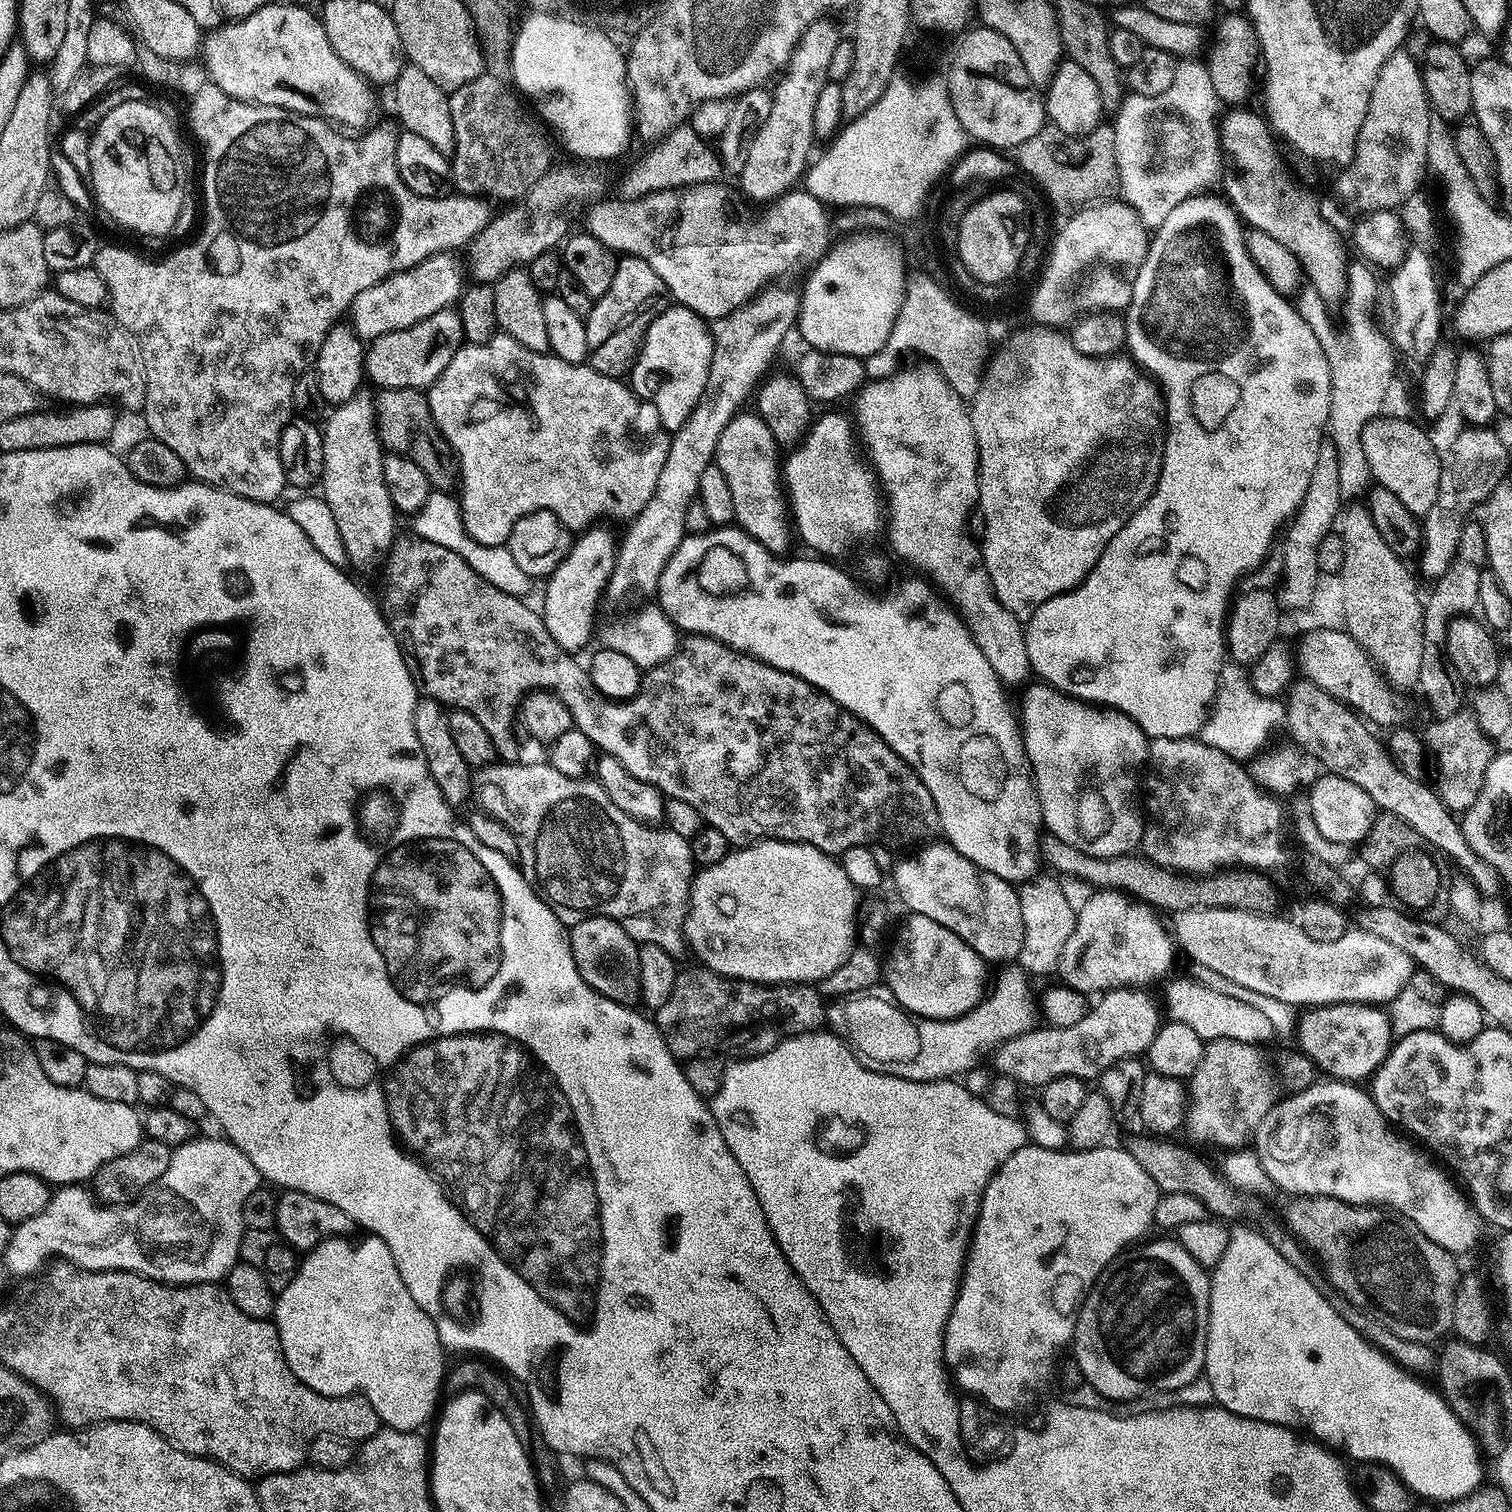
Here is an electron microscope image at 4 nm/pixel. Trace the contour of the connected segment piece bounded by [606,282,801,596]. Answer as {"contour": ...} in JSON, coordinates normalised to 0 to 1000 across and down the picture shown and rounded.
{"contour":[[[513,187],[505,190],[488,205],[470,215],[470,247],[467,250],[464,263],[462,269],[459,269],[456,276],[451,279],[448,286],[444,286],[443,298],[440,300],[438,313],[435,313],[435,321],[433,321],[430,332],[427,332],[420,344],[415,347],[415,353],[413,357],[411,354],[409,358],[407,374],[401,390],[403,394],[413,394],[418,391],[433,392],[436,390],[437,380],[440,372],[443,372],[446,364],[448,364],[452,358],[454,336],[461,330],[462,316],[464,316],[464,311],[472,306],[478,284],[480,284],[494,265],[495,267],[498,259],[506,251],[505,245],[513,237],[516,227],[521,224],[523,217],[524,219],[527,216],[530,194],[516,188]]]}

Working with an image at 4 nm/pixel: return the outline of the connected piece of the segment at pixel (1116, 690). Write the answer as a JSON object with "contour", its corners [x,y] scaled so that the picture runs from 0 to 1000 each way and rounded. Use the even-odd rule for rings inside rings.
{"contour":[[[792,128],[781,132],[779,136],[776,136],[776,139],[774,139],[774,142],[771,142],[771,147],[769,147],[769,149],[761,154],[759,160],[759,167],[753,179],[753,184],[750,187],[750,192],[749,192],[749,198],[747,200],[745,208],[743,209],[743,215],[745,216],[743,224],[745,232],[747,233],[748,237],[751,238],[756,245],[764,251],[765,255],[769,257],[770,263],[770,274],[771,276],[770,302],[769,303],[767,315],[765,319],[765,323],[761,327],[759,331],[745,345],[745,348],[742,348],[742,351],[739,351],[739,353],[737,353],[737,356],[734,356],[731,364],[729,364],[726,372],[721,377],[720,382],[713,388],[709,390],[709,391],[704,392],[701,394],[698,394],[692,398],[689,398],[689,401],[687,401],[687,403],[684,403],[684,406],[679,408],[679,412],[677,413],[679,433],[681,435],[683,444],[685,446],[688,446],[686,448],[690,452],[694,452],[695,455],[699,455],[700,458],[704,458],[706,460],[710,460],[713,463],[719,463],[731,468],[739,468],[741,471],[743,471],[747,474],[755,481],[757,487],[760,488],[790,487],[793,485],[794,479],[796,479],[797,474],[799,474],[799,470],[802,467],[802,463],[806,460],[804,452],[807,450],[807,443],[810,440],[810,437],[811,437],[811,407],[815,388],[817,386],[819,381],[820,382],[826,379],[827,377],[832,374],[836,368],[839,367],[843,360],[841,359],[841,356],[844,354],[844,349],[847,346],[849,347],[850,345],[854,345],[860,336],[860,333],[864,329],[864,324],[866,321],[866,313],[869,312],[869,306],[872,304],[872,298],[874,296],[874,292],[876,290],[878,274],[880,274],[881,243],[879,241],[879,234],[876,233],[874,228],[872,226],[872,224],[870,223],[869,218],[860,210],[858,202],[853,196],[845,194],[845,192],[843,192],[843,189],[840,189],[840,187],[837,187],[837,184],[832,179],[832,176],[829,173],[825,167],[825,163],[823,159],[824,151],[820,143],[817,141],[817,138],[812,134],[809,129],[799,129],[802,128]]]}

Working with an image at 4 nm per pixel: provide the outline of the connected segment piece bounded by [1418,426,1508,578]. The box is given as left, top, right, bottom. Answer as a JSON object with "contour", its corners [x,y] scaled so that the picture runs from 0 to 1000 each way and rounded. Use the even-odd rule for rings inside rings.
{"contour":[[[968,282],[968,284],[960,291],[960,299],[955,299],[954,309],[951,316],[951,329],[950,335],[944,338],[944,341],[940,344],[940,362],[938,366],[939,376],[945,382],[954,380],[959,374],[962,366],[964,364],[966,354],[968,350],[971,341],[977,338],[979,334],[985,327],[987,320],[993,317],[992,312],[997,307],[997,296],[995,291],[989,286],[987,282]]]}

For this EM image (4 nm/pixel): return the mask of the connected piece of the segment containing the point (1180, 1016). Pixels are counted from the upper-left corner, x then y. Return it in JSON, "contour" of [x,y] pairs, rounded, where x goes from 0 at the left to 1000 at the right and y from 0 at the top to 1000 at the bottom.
{"contour":[[[775,648],[769,651],[769,667],[773,675],[778,675],[782,679],[787,679],[790,684],[800,688],[818,688],[825,690],[835,690],[841,685],[841,675],[827,661],[819,661],[812,656],[806,656],[794,648]]]}

